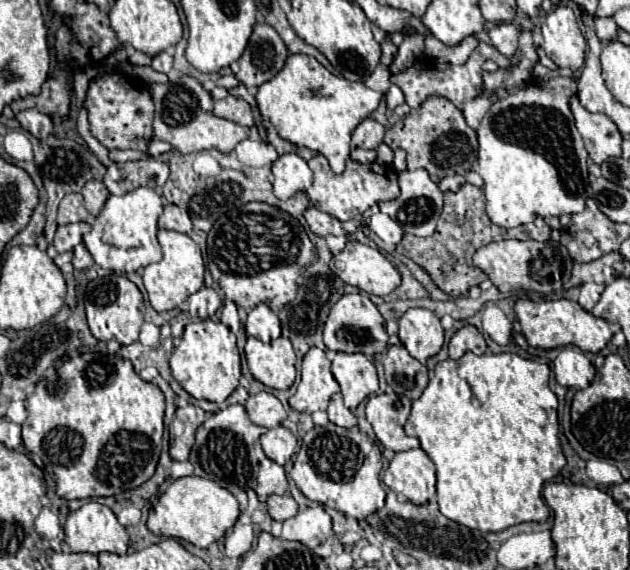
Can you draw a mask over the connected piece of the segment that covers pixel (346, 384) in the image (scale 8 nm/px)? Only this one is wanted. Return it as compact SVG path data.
M336 353L332 373L340 383L344 405L348 405L348 409L356 409L358 403L378 391L376 367L362 353Z

